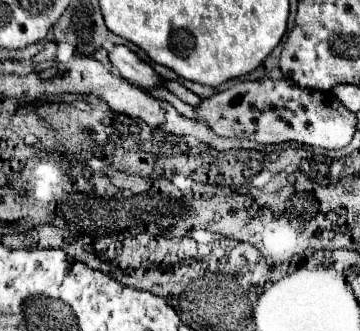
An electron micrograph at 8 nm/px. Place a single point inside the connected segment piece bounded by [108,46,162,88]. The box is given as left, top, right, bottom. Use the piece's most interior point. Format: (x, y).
(131, 67)

